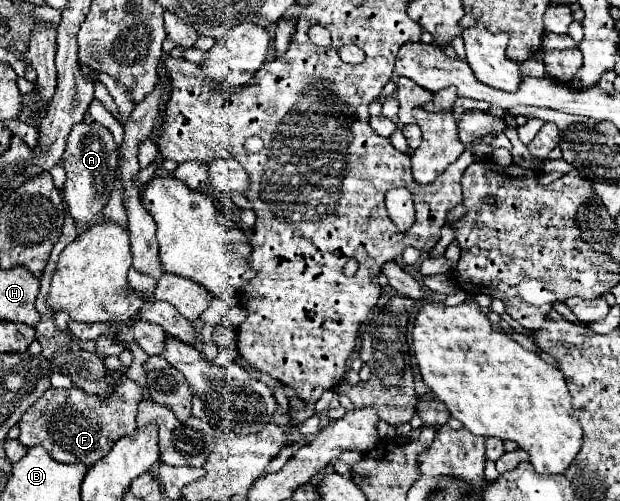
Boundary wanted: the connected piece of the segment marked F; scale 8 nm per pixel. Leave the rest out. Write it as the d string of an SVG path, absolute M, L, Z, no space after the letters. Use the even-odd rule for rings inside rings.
M125 379L107 399L87 395L79 389L47 389L45 395L31 405L19 425L19 443L25 447L41 445L59 463L85 463L93 467L105 457L117 439L135 433L135 401L143 393L141 385Z

